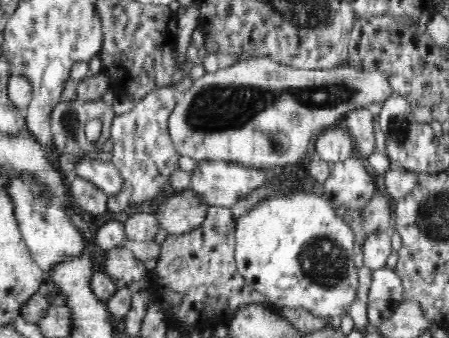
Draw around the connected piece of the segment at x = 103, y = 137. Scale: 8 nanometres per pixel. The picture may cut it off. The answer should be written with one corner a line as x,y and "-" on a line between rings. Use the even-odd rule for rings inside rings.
61,99
51,114
56,152
84,155
101,150
102,145
110,139
113,117
112,106
101,100
65,102
-
91,119
99,119
102,123
100,138
94,143
87,141
85,136
85,123

